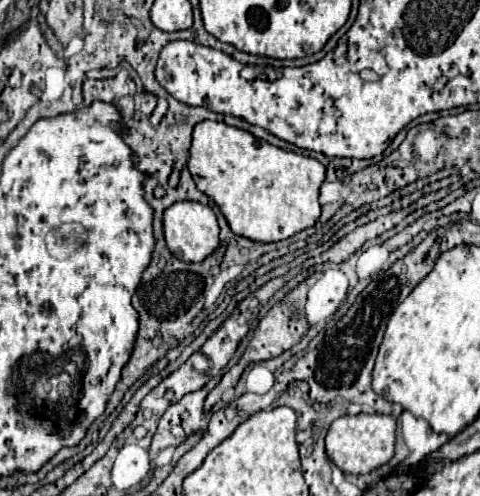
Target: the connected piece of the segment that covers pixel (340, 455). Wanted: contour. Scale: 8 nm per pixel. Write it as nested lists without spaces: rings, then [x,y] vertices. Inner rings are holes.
[[[384,414],[342,416],[332,422],[326,434],[326,456],[346,474],[368,474],[394,456],[396,420]]]

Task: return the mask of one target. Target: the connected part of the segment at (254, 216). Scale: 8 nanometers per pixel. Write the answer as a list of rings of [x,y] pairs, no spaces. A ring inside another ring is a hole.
[[[212,120],[196,124],[188,170],[198,190],[214,198],[232,232],[252,242],[290,238],[320,218],[318,194],[326,168],[316,158],[276,148],[246,130]]]

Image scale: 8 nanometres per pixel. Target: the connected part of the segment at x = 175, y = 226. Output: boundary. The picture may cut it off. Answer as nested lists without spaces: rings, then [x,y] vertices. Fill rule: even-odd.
[[[176,202],[164,212],[164,236],[170,252],[184,262],[202,262],[208,258],[220,244],[220,226],[216,220],[216,214],[210,206],[200,202]]]

